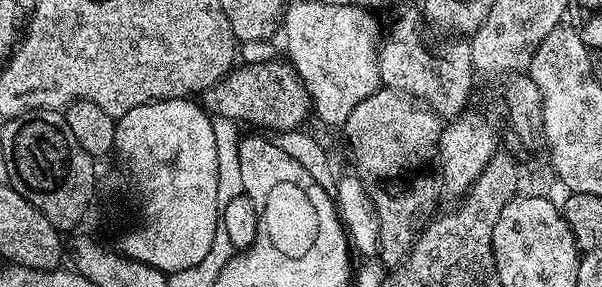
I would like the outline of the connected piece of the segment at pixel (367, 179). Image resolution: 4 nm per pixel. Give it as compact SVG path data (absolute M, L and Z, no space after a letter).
M381 87L371 93L354 111L350 111L350 119L342 127L342 133L348 140L348 149L352 152L352 165L354 176L366 187L370 199L374 203L374 211L378 215L378 227L380 228L380 252L379 260L384 260L392 267L400 267L407 262L412 245L415 243L422 226L429 220L432 208L436 205L436 199L442 195L442 185L439 180L428 177L416 177L420 173L420 167L431 158L435 158L440 148L440 136L445 127L445 122L433 109L417 101L416 98L400 93L396 89Z

